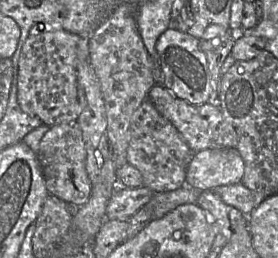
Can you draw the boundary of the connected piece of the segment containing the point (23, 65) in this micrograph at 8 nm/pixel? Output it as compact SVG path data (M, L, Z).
M44 30L36 35L29 34L22 46L18 61L18 104L24 113L39 118L48 127L77 122L81 113L76 72L77 47L81 38L83 36L64 30Z

